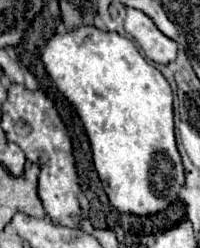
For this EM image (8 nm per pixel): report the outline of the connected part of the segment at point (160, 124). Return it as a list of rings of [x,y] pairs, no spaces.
[[[78,27],[74,31],[56,33],[44,45],[42,61],[56,87],[76,107],[84,123],[94,153],[94,167],[110,203],[120,213],[150,217],[166,211],[178,201],[178,193],[184,185],[184,167],[174,139],[172,89],[164,75],[138,53],[136,45],[118,33],[104,33],[96,27]]]

